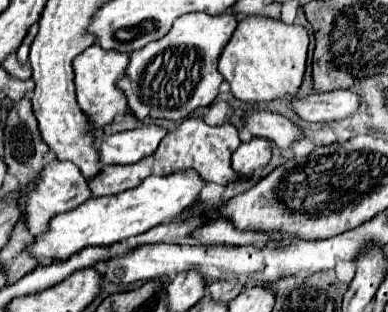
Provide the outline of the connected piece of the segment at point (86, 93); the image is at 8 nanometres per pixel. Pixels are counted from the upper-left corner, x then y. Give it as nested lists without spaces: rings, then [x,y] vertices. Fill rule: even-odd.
[[[90,46],[82,56],[76,56],[72,62],[74,68],[74,84],[76,84],[76,100],[82,112],[88,116],[92,128],[102,128],[110,124],[118,114],[128,112],[126,96],[116,88],[116,82],[124,76],[124,68],[128,66],[128,54],[120,54],[116,50],[102,50],[100,46]]]

